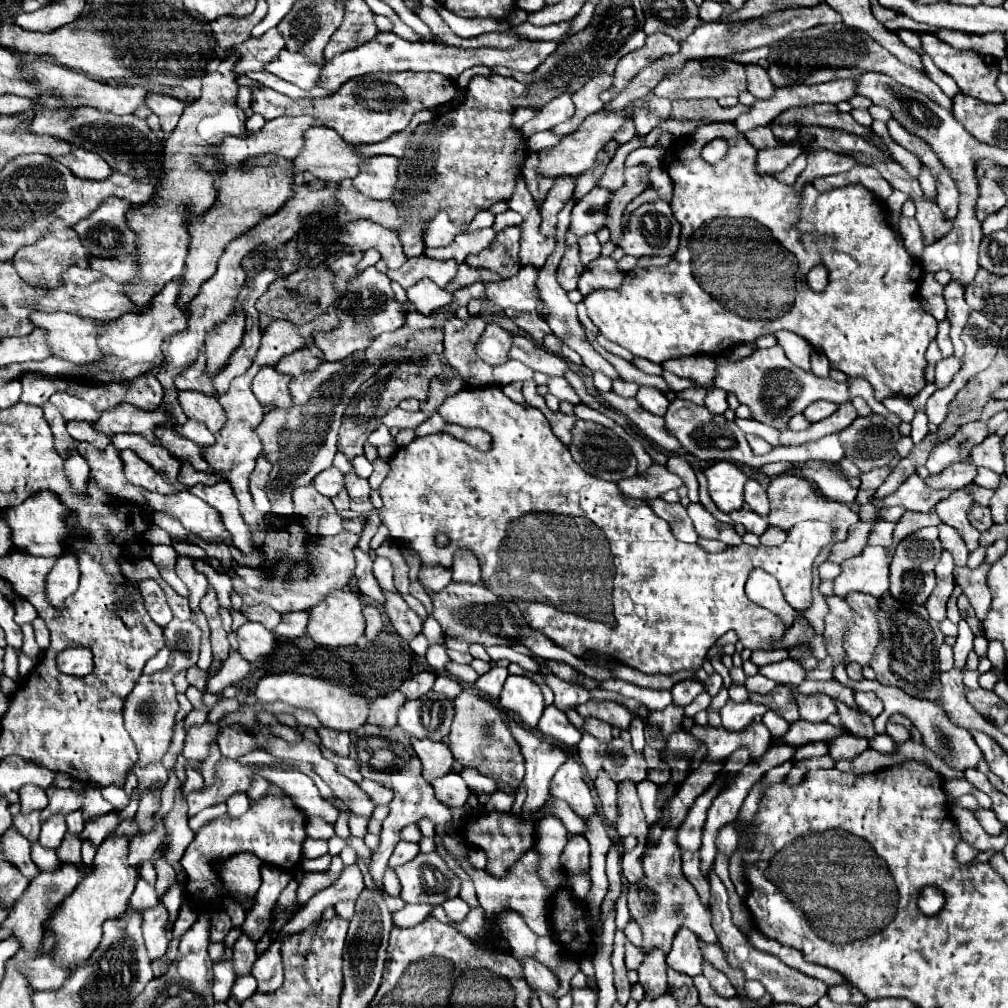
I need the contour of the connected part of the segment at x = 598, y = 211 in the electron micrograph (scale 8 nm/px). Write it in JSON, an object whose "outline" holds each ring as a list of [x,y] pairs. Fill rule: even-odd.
{"outline":[[[595,187],[591,193],[587,193],[571,211],[571,225],[569,229],[581,237],[589,233],[597,233],[605,227],[607,221],[607,203],[609,203],[611,191],[605,187]]]}

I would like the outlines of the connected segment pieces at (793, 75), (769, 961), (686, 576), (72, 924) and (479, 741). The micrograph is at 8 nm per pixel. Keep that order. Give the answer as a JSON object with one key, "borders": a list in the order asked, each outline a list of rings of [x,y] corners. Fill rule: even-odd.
{"borders":[[[[845,23],[837,25],[819,25],[809,31],[797,31],[789,37],[773,43],[769,47],[769,77],[775,87],[783,85],[815,85],[827,83],[835,79],[857,79],[865,71],[877,71],[893,77],[899,85],[925,93],[937,105],[951,109],[951,99],[929,79],[925,73],[917,73],[917,69],[909,69],[905,63],[897,61],[887,49],[883,49],[877,41],[873,41],[867,33],[859,29],[851,29]]],[[[713,867],[711,868],[708,880],[711,887],[711,903],[709,908],[713,913],[713,929],[725,949],[725,955],[727,955],[727,961],[731,967],[737,967],[745,973],[745,979],[757,979],[763,983],[763,987],[767,989],[767,993],[773,997],[775,1003],[793,1003],[793,1005],[799,1005],[799,1007],[811,1007],[815,1005],[825,993],[827,993],[827,985],[819,979],[811,979],[791,967],[787,967],[785,963],[781,963],[775,955],[769,955],[769,953],[763,953],[759,949],[755,949],[747,939],[745,935],[733,925],[731,921],[731,909],[729,909],[729,897],[727,897],[727,889],[725,885],[721,883],[721,879],[716,875]]],[[[481,387],[481,389],[461,389],[457,395],[445,399],[445,403],[439,407],[439,415],[447,421],[447,423],[455,423],[455,425],[461,425],[461,427],[477,427],[477,429],[483,429],[491,435],[491,457],[489,453],[483,453],[463,441],[455,441],[451,435],[447,433],[435,433],[435,435],[427,435],[427,437],[415,437],[413,443],[409,443],[407,447],[399,447],[397,453],[389,459],[389,475],[385,477],[383,485],[381,485],[381,499],[383,499],[383,509],[381,509],[381,521],[385,523],[385,527],[389,529],[389,535],[391,539],[399,541],[401,545],[413,549],[421,559],[421,569],[425,567],[445,567],[449,569],[453,565],[453,555],[457,549],[469,549],[477,559],[479,559],[479,567],[481,567],[481,579],[485,585],[493,585],[493,577],[497,577],[497,573],[501,573],[501,541],[505,541],[505,533],[509,533],[509,525],[513,525],[513,521],[525,521],[525,523],[533,523],[533,525],[577,525],[577,527],[593,527],[597,525],[597,529],[601,529],[601,537],[605,537],[605,541],[609,541],[609,547],[611,547],[611,553],[613,553],[613,565],[615,565],[615,577],[613,577],[613,605],[615,605],[615,613],[613,613],[613,621],[593,621],[593,617],[577,617],[577,613],[569,613],[565,609],[557,609],[557,605],[549,605],[549,601],[541,599],[541,597],[533,597],[533,601],[525,601],[525,597],[509,597],[509,601],[515,601],[515,605],[523,611],[527,623],[541,631],[543,635],[547,635],[553,643],[557,643],[559,647],[567,649],[569,653],[573,653],[575,657],[583,657],[583,653],[605,653],[609,657],[613,657],[615,661],[627,665],[627,667],[633,667],[641,673],[649,673],[649,675],[655,675],[655,673],[661,673],[661,675],[673,675],[673,673],[679,673],[679,671],[699,671],[703,667],[703,659],[711,647],[711,637],[719,637],[721,633],[727,633],[727,631],[735,631],[739,641],[745,645],[745,649],[751,649],[751,651],[757,651],[757,649],[773,649],[773,643],[779,643],[787,631],[787,625],[775,615],[771,613],[769,609],[763,609],[759,605],[755,605],[753,601],[747,599],[745,595],[745,581],[751,573],[751,569],[755,567],[763,567],[767,573],[771,573],[773,577],[777,577],[779,585],[783,585],[783,597],[785,601],[797,609],[797,611],[805,611],[811,607],[811,569],[813,569],[813,561],[815,557],[819,555],[819,551],[827,545],[831,545],[833,541],[833,529],[829,529],[827,523],[821,523],[821,521],[801,521],[797,523],[789,535],[787,535],[787,541],[779,547],[749,547],[749,545],[739,545],[739,547],[727,547],[725,551],[721,553],[707,553],[705,549],[703,551],[693,551],[693,545],[687,545],[687,543],[681,543],[673,537],[671,529],[669,529],[669,523],[659,519],[647,505],[643,499],[629,499],[629,497],[623,497],[621,491],[617,489],[617,483],[609,483],[609,481],[601,481],[589,473],[585,473],[571,457],[569,449],[551,433],[551,427],[549,427],[549,421],[545,419],[545,415],[539,411],[539,409],[533,409],[533,407],[523,407],[523,405],[517,405],[513,403],[509,397],[503,395],[501,387]],[[437,535],[447,535],[449,537],[449,543],[445,547],[437,547],[435,543],[435,537]]],[[[111,833],[97,849],[93,859],[91,873],[87,873],[77,885],[77,889],[65,897],[63,905],[55,911],[55,917],[49,923],[49,929],[57,935],[57,943],[53,949],[53,957],[59,965],[75,969],[85,963],[93,949],[101,943],[101,925],[107,919],[119,917],[129,907],[129,897],[139,879],[137,871],[127,863],[129,855],[129,837]]],[[[461,691],[455,697],[453,707],[455,707],[455,717],[453,717],[451,733],[449,733],[449,741],[451,741],[449,749],[451,749],[453,757],[459,757],[455,761],[459,761],[465,767],[475,767],[479,773],[483,773],[491,779],[501,779],[501,781],[517,787],[523,779],[525,767],[523,767],[523,761],[509,763],[509,761],[521,759],[521,749],[513,741],[513,735],[509,733],[509,725],[503,719],[501,711],[491,701],[487,701],[485,697],[479,697],[471,691]],[[473,763],[483,763],[483,765],[473,765]]]]}

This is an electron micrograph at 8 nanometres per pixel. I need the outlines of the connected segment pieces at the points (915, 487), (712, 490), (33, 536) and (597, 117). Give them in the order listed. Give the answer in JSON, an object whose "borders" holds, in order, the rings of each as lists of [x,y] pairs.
{"borders":[[[[917,473],[911,475],[893,495],[885,499],[871,499],[877,507],[893,507],[903,505],[909,511],[931,511],[941,499],[949,497],[949,489],[931,489]]],[[[717,461],[705,469],[705,477],[709,481],[709,495],[721,511],[731,513],[743,507],[743,485],[747,477],[735,463]]],[[[43,489],[37,495],[23,501],[21,505],[7,509],[3,519],[11,529],[11,541],[13,541],[13,545],[17,549],[27,551],[31,555],[57,557],[65,549],[65,545],[63,545],[65,537],[69,537],[65,515],[67,515],[67,509],[61,505],[57,495],[53,491],[49,491],[49,489]]],[[[635,101],[633,105],[629,105],[629,107],[625,107],[625,109],[619,109],[619,111],[603,109],[603,111],[599,111],[599,113],[589,115],[589,117],[581,123],[581,127],[579,127],[575,133],[565,135],[557,147],[539,151],[539,155],[541,155],[539,173],[545,175],[545,177],[563,177],[563,175],[577,177],[577,175],[585,173],[587,169],[591,169],[591,167],[595,165],[595,161],[597,161],[599,151],[607,147],[607,143],[609,143],[609,141],[615,137],[615,133],[625,125],[625,121],[631,121],[631,117],[633,117],[633,107],[645,107],[645,103],[643,103],[643,101]]]]}

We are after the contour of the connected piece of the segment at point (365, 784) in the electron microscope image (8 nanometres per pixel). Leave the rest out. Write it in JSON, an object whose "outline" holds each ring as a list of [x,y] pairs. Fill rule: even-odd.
{"outline":[[[363,779],[363,781],[359,783],[359,787],[369,795],[369,799],[371,799],[375,805],[387,805],[387,803],[391,801],[391,797],[393,797],[389,789],[385,789],[385,787],[381,787],[379,783],[369,781],[369,779]]]}

